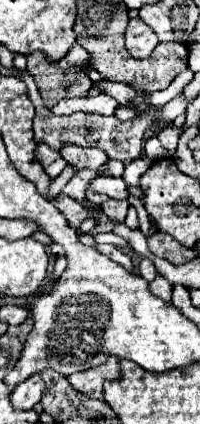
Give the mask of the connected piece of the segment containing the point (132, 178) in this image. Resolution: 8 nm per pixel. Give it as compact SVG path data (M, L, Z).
M138 157L138 159L134 159L134 161L128 161L122 179L124 179L128 185L138 187L138 185L140 185L140 177L142 177L142 173L148 169L148 165L152 165L152 159L148 159L148 157Z

